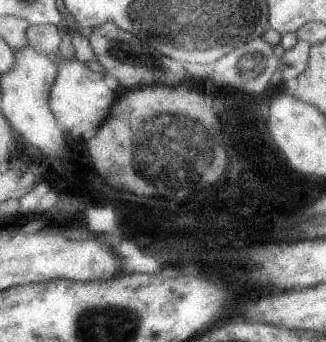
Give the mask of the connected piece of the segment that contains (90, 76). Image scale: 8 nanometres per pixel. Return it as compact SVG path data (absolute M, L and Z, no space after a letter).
M76 58L57 66L56 78L50 86L48 106L54 114L59 127L64 131L76 129L80 132L85 122L100 125L108 116L110 106L114 102L114 92L104 83L104 75L90 71L85 64Z

